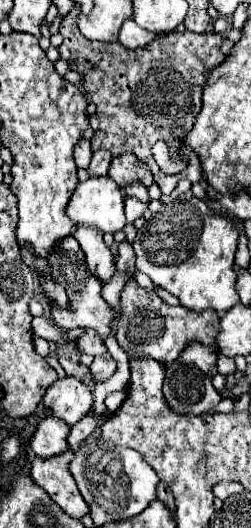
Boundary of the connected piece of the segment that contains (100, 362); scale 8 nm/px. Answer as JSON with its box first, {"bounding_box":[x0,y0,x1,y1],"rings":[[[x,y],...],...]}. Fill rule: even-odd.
{"bounding_box":[90,353,116,383],"rings":[[[104,353],[102,357],[94,357],[92,365],[90,365],[90,373],[92,373],[92,381],[100,383],[106,381],[108,377],[112,377],[116,371],[116,363],[110,357],[110,353]]]}

